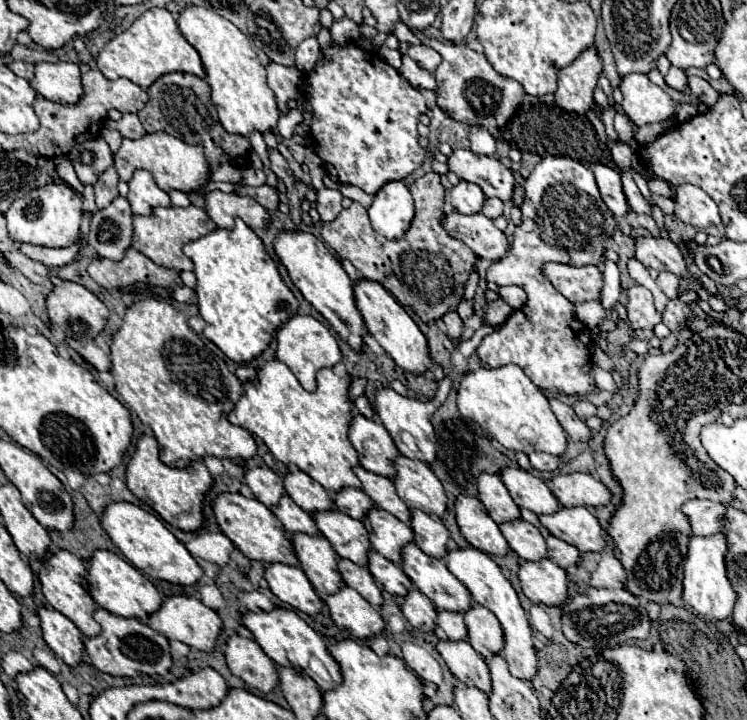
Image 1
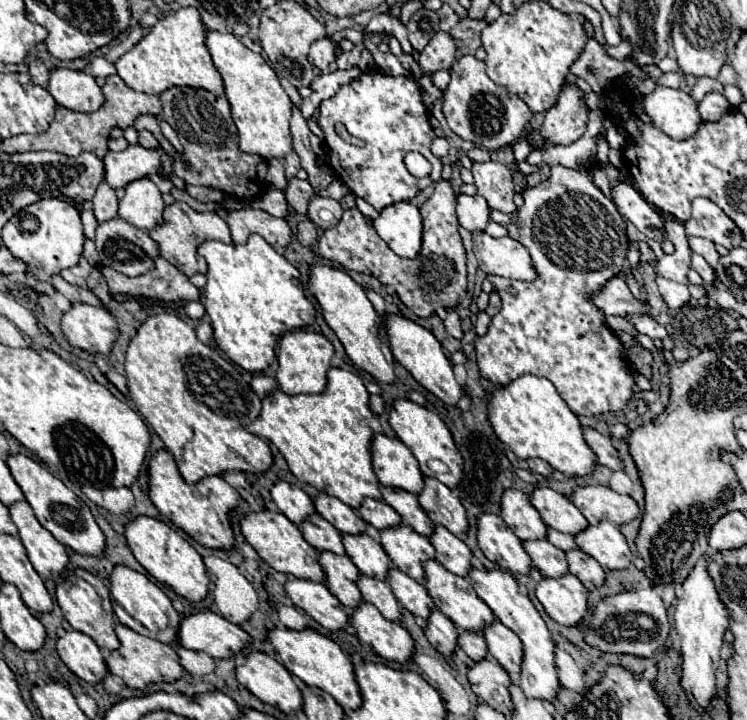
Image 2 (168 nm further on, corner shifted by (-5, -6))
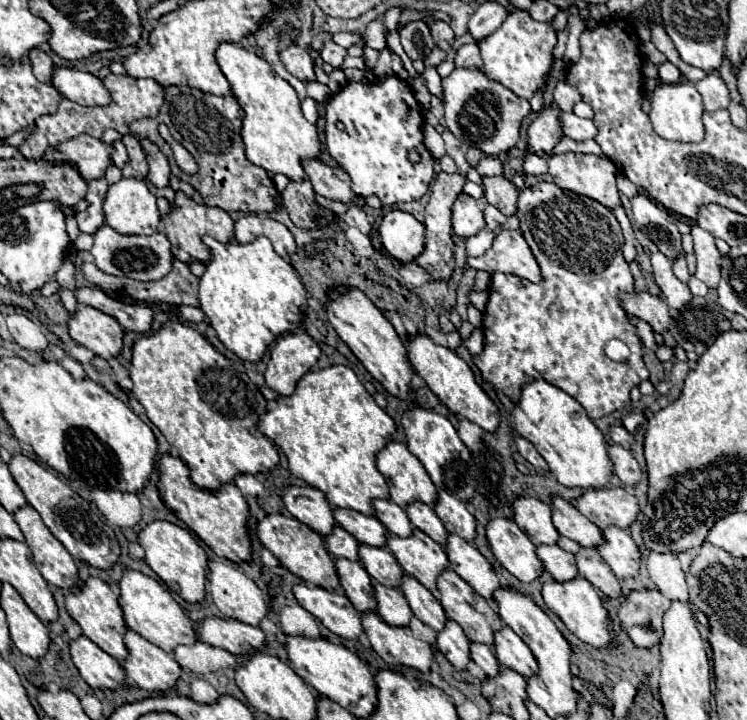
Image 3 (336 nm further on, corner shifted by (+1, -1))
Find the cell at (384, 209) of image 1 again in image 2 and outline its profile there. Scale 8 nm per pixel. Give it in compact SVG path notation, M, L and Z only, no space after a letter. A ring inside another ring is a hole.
M409 201L385 207L373 221L379 237L399 257L413 259L421 249L421 213Z

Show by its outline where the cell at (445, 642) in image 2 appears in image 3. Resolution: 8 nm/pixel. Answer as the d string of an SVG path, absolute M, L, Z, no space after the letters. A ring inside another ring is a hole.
M447 620L445 628L437 634L437 644L439 644L439 650L447 656L447 660L457 670L465 670L467 668L467 664L471 660L469 640L467 640L463 628L457 622Z

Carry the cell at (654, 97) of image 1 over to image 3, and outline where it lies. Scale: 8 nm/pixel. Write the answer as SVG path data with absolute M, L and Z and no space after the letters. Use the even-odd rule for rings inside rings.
M683 80L679 84L659 84L655 88L655 92L651 94L651 102L653 102L653 108L651 108L649 116L655 126L655 132L661 138L677 140L677 142L701 142L703 140L703 136L705 136L703 122L701 122L701 116L705 112L703 100L691 82Z

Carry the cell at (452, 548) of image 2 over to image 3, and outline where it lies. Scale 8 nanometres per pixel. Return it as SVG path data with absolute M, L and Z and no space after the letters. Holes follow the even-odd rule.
M449 534L447 540L447 556L451 568L473 586L473 590L485 600L493 600L493 592L501 588L499 576L493 570L493 564L471 544L467 544L461 536Z

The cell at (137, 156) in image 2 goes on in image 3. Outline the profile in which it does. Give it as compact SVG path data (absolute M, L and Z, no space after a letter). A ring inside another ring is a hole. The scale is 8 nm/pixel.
M81 134L69 142L61 142L61 146L49 146L49 150L43 154L43 160L53 164L69 162L71 166L77 166L77 172L87 182L91 182L95 178L101 178L107 166L111 166L111 154L111 146L89 134Z

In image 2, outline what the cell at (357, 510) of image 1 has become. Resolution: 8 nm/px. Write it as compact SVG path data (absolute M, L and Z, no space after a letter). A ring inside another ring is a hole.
M365 499L357 509L357 513L365 523L373 525L375 529L387 529L401 523L399 513L395 513L385 501L377 501L377 499Z

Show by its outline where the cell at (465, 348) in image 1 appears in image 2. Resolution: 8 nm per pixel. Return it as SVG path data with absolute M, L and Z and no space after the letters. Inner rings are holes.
M397 399L389 413L389 423L391 423L395 435L411 449L411 453L419 461L423 475L443 481L451 489L459 485L459 481L463 477L463 459L453 443L453 437L447 429L447 425L439 419L439 415L435 415L433 411L413 403L409 399Z

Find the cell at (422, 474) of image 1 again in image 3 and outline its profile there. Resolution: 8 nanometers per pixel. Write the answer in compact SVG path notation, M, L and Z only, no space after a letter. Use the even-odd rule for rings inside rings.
M439 490L439 502L435 504L435 512L443 520L445 528L451 534L457 534L457 536L465 538L467 542L475 540L477 522L475 522L473 514L465 508L465 504L461 500L453 498L445 490Z

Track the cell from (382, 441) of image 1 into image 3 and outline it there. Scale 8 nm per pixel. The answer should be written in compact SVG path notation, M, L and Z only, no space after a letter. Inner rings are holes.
M389 442L377 456L377 468L387 478L391 500L401 508L415 500L425 504L437 502L433 480L405 444Z

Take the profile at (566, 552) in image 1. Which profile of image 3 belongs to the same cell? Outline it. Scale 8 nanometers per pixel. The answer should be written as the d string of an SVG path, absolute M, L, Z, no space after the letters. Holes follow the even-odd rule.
M581 548L575 554L575 558L577 558L579 574L587 578L595 588L599 588L609 598L621 596L621 582L615 578L613 570L601 558L601 554L597 554L595 548Z

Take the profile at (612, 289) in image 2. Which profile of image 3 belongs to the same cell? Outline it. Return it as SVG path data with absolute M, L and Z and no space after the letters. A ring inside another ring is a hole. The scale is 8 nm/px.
M633 292L633 294L619 294L623 300L623 306L629 314L635 314L637 318L651 324L651 328L657 334L665 334L669 330L669 308L663 302L663 298L651 296L649 292Z

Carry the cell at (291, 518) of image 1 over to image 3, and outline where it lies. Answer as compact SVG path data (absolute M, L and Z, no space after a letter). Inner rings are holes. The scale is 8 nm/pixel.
M337 526L331 536L325 536L325 546L335 558L347 558L353 562L359 560L359 554L357 554L359 542L341 526Z

